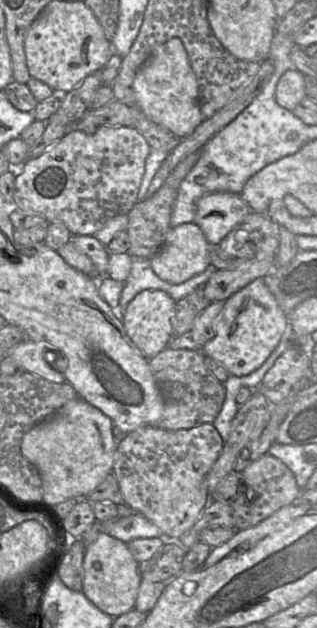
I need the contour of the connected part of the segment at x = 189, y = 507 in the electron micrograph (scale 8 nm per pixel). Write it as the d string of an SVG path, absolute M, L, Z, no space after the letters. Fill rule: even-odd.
M211 423L181 430L145 426L127 433L116 448L112 470L126 505L157 526L165 539L179 540L211 502L206 476L224 443Z

